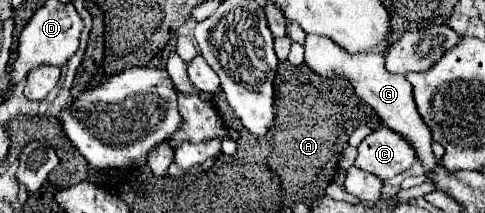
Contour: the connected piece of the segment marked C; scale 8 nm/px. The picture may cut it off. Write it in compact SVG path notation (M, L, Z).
M378 128L366 136L358 146L356 166L382 180L390 180L396 174L408 170L414 164L414 150L392 134L392 130Z

